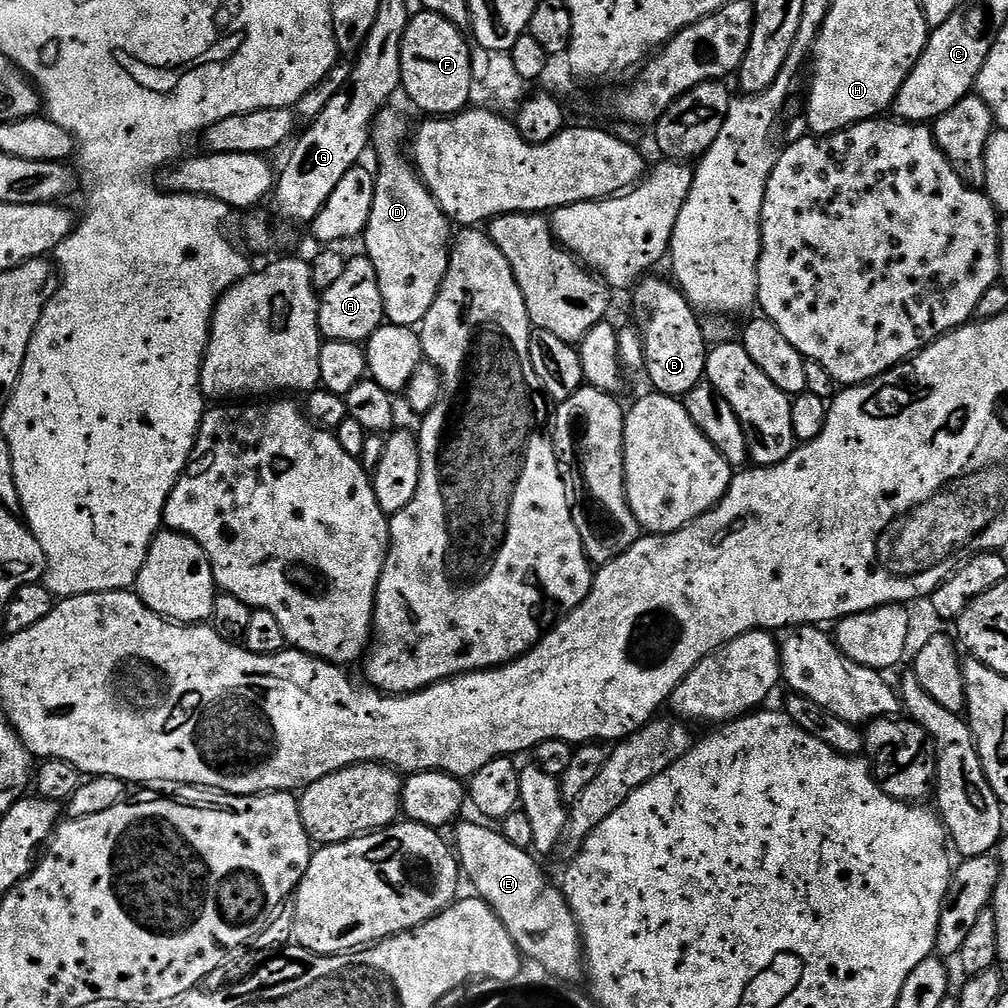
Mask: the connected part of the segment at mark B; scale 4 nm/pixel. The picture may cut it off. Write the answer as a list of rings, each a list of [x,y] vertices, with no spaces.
[[[641,279],[634,288],[636,308],[642,315],[648,316],[642,323],[643,371],[648,372],[648,380],[659,395],[683,398],[705,379],[710,344],[704,341],[697,309],[688,303],[679,287],[672,282],[667,284],[664,280],[652,279]]]

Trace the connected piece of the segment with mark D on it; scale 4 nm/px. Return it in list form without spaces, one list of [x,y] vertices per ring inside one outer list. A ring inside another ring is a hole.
[[[385,110],[376,117],[370,144],[374,152],[376,148],[380,169],[374,172],[373,209],[362,235],[363,251],[378,274],[387,323],[403,328],[419,325],[426,310],[434,306],[450,255],[450,221],[406,155],[409,140],[408,120],[402,113]]]

